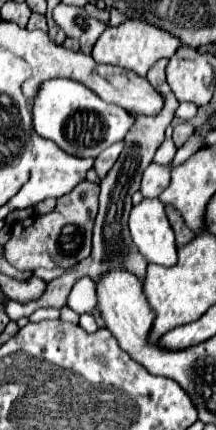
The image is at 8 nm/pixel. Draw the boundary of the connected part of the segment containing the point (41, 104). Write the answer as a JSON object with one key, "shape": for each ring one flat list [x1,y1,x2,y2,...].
{"shape":[[53,79,41,85,41,93,33,101,35,131,57,143,65,153,75,157,97,157,117,141,123,141,135,119,117,105,105,103,91,89,73,79]]}

